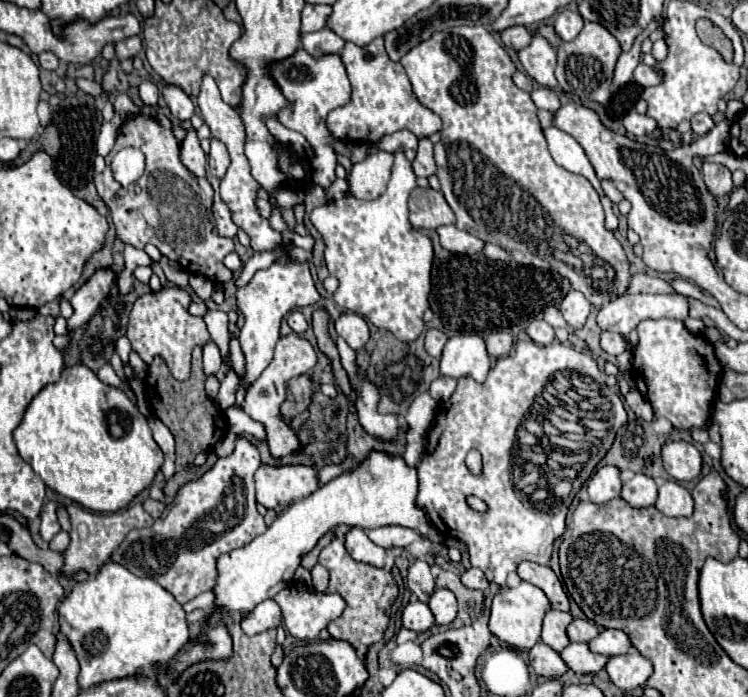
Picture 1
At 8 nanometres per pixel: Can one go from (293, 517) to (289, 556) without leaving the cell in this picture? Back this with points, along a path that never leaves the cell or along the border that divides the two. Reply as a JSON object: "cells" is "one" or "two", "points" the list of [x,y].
{"cells":"one","points":[[288,536]]}

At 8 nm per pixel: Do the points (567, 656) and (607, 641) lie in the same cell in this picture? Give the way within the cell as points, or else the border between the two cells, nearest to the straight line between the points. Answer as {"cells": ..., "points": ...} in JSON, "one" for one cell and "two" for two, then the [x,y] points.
{"cells":"two","points":[[588,643],[588,646],[590,647],[590,650],[592,650],[592,652],[598,654],[605,654],[609,657]]}

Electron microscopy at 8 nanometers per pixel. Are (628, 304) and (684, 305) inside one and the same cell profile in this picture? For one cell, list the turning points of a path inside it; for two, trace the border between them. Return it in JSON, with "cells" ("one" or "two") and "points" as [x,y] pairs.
{"cells":"one","points":[[655,303]]}

